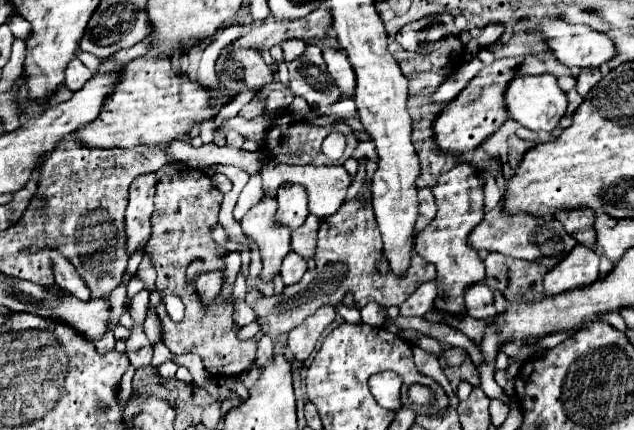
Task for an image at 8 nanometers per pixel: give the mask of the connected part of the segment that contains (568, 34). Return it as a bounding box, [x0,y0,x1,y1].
[536,19,616,69]

